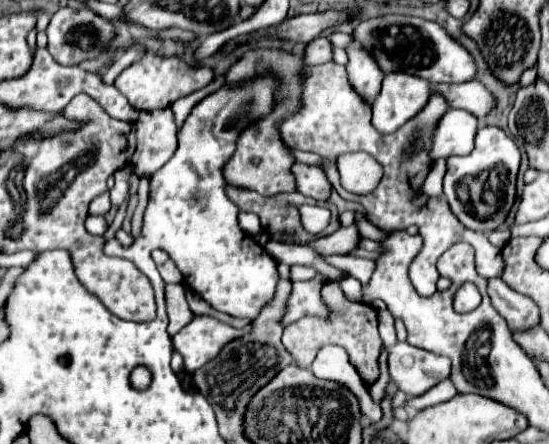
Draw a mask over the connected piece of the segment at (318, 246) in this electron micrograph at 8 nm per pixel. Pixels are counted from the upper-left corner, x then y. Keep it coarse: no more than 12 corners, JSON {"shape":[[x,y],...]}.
{"shape":[[358,225],[312,241],[322,255],[346,255],[358,249]]}

